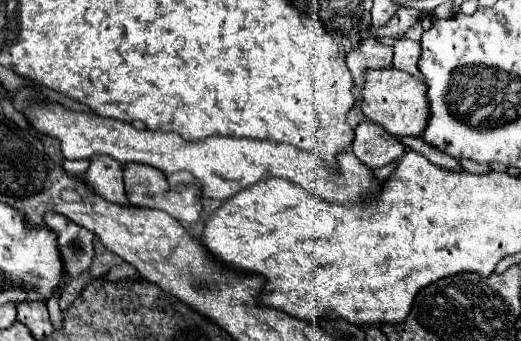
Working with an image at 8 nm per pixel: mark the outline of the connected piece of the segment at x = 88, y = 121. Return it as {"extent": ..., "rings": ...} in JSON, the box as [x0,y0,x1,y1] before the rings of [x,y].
{"extent":[25,103,379,203],"rings":[[[59,103],[53,105],[33,105],[27,109],[25,113],[27,123],[31,127],[35,127],[41,133],[53,135],[61,141],[61,151],[67,159],[85,159],[85,157],[93,157],[93,155],[109,155],[119,163],[149,163],[157,169],[161,169],[165,175],[173,173],[173,171],[189,171],[203,187],[203,195],[211,197],[211,199],[219,199],[225,201],[231,195],[243,191],[245,187],[255,185],[261,179],[269,179],[273,177],[283,177],[289,179],[301,187],[305,187],[309,193],[327,199],[327,201],[339,201],[339,203],[357,203],[365,193],[373,193],[379,189],[379,181],[373,179],[371,169],[365,167],[351,151],[339,153],[337,155],[337,171],[335,173],[327,173],[327,167],[321,163],[321,159],[313,153],[305,153],[297,147],[285,145],[285,143],[275,143],[275,141],[253,141],[253,139],[245,139],[245,137],[207,137],[205,141],[185,141],[181,137],[177,137],[177,133],[157,133],[157,131],[149,131],[149,129],[135,129],[131,123],[125,121],[117,121],[117,119],[107,119],[107,117],[99,117],[99,115],[85,115],[85,113],[75,113],[71,109],[65,109]]]}

